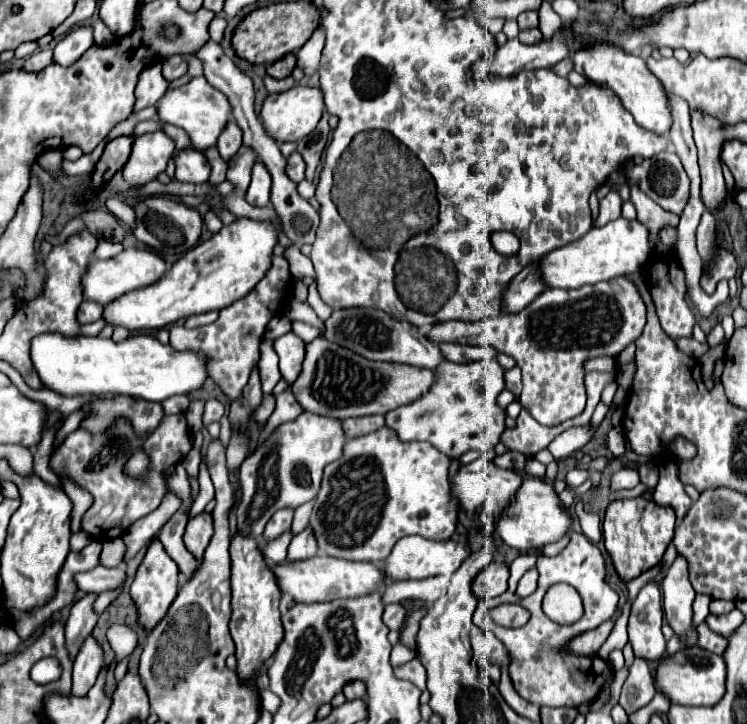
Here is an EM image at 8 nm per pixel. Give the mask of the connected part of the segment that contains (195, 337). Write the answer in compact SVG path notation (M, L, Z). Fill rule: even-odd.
M272 256L272 266L268 274L246 294L246 298L220 310L216 322L200 328L186 328L184 324L174 324L170 328L170 346L176 350L202 350L210 358L210 378L232 398L240 398L254 366L260 358L260 342L264 338L270 318L284 314L292 288L292 272L282 256Z

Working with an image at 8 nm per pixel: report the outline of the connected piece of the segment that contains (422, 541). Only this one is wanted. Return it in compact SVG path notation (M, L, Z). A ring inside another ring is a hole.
M406 536L394 546L392 554L384 560L382 570L392 580L428 578L428 576L438 576L438 574L452 576L458 570L458 566L470 556L470 552L474 552L470 548L470 544L462 544L462 542L454 542L454 540L434 542L434 540L426 540L426 538L418 538L418 536Z

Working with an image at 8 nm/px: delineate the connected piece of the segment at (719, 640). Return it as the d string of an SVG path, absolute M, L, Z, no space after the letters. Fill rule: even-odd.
M706 622L698 626L698 646L704 650L710 650L714 654L724 654L726 652L726 642L728 638L722 638L722 634L714 634Z

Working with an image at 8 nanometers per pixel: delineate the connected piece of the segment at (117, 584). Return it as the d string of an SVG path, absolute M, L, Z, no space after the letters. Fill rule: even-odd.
M96 566L90 572L76 574L74 580L82 592L94 592L94 594L118 590L128 584L128 576L124 568L104 568L104 566Z

